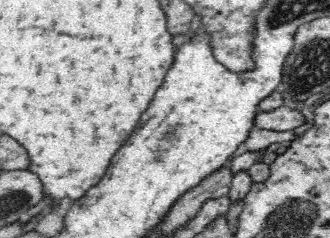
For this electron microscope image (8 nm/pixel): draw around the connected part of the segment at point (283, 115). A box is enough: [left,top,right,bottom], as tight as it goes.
[255,105,309,132]

